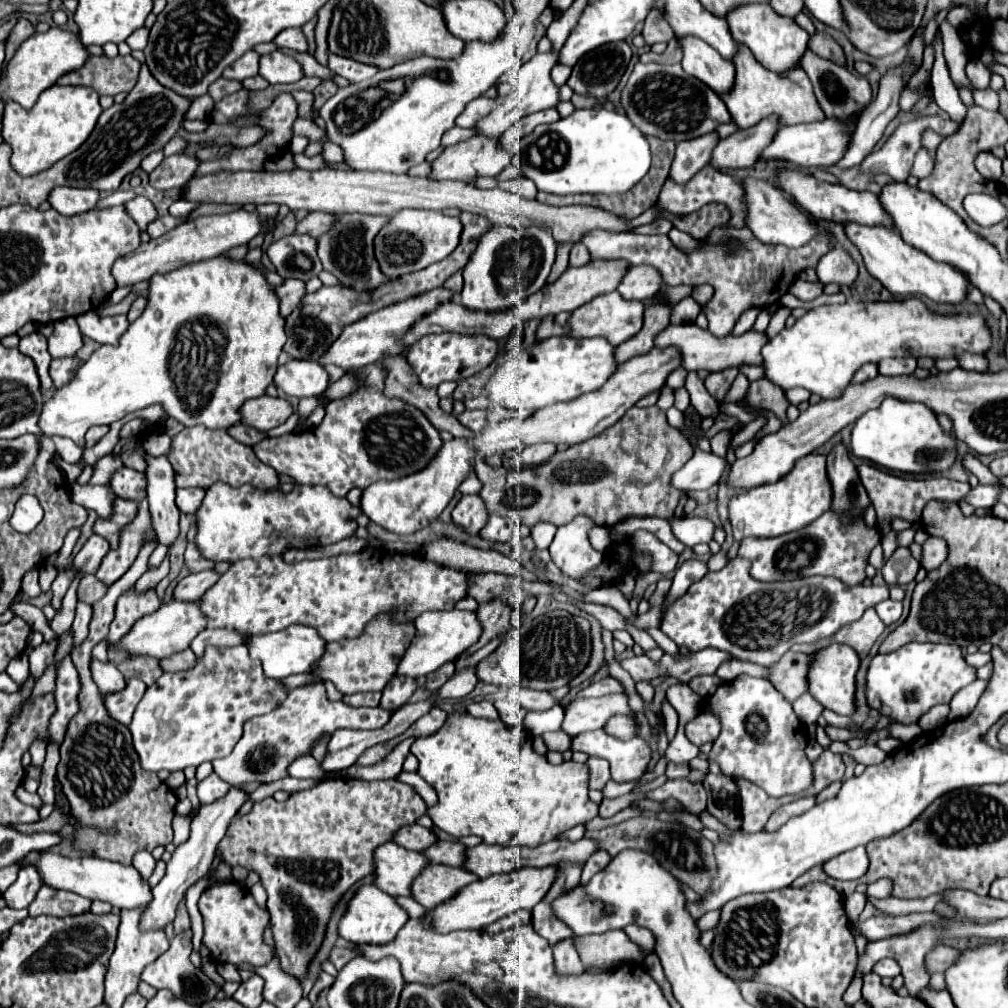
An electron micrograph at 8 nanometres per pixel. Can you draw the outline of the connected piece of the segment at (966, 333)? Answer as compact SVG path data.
M918 297L904 301L872 301L822 305L800 317L794 327L782 329L762 347L766 377L782 387L804 387L822 399L844 393L854 373L866 363L880 363L888 357L954 357L958 351L984 355L992 347L992 333L978 313L940 315L928 309Z

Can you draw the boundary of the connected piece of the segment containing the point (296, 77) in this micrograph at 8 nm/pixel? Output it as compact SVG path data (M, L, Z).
M274 51L274 53L262 57L260 75L270 85L286 85L286 83L300 81L304 77L304 71L302 71L302 65L292 55Z

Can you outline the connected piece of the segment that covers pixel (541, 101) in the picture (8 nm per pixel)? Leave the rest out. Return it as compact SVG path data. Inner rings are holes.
M554 51L544 53L544 55L538 53L530 61L522 63L518 67L518 71L514 73L514 77L512 77L514 91L508 97L500 99L500 105L498 105L498 109L494 109L494 113L482 117L476 123L476 135L488 137L488 139L498 139L514 121L518 121L518 119L522 119L522 117L526 117L530 113L556 107L558 105L558 87L554 87L554 83L550 81L550 69L556 63L558 63L558 53L554 53Z

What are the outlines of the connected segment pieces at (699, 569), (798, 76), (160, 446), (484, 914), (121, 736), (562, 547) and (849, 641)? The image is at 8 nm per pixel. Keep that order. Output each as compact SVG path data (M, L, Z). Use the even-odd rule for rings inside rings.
M690 559L686 563L682 563L676 573L674 573L674 583L668 591L668 601L678 599L682 593L686 593L686 589L696 583L698 579L702 579L708 573L708 565L700 559Z
M738 47L738 53L732 59L734 67L736 67L736 79L730 91L722 93L722 101L728 103L728 111L732 115L732 121L740 127L752 127L756 125L762 117L768 115L780 115L780 121L784 125L796 125L796 123L814 123L814 121L822 121L824 113L814 97L810 79L806 75L804 69L794 67L790 71L784 73L772 73L766 67L762 67L754 55L750 53L750 49L746 47Z
M148 433L146 439L144 439L144 443L142 443L142 447L152 457L168 455L170 447L172 447L172 437L168 437L166 433Z
M522 867L516 871L510 871L506 875L490 875L486 879L478 879L470 885L466 885L464 889L460 889L458 897L454 897L454 901L446 901L446 905L438 905L438 909L426 911L426 915L430 915L434 929L446 933L446 931L454 931L454 929L484 929L490 923L518 911L518 909L532 909L552 887L554 879L556 879L556 871L558 867L542 867L542 869L534 869L534 867Z
M154 541L144 543L134 565L124 573L124 577L110 585L110 589L100 601L92 603L94 613L88 625L88 637L70 653L72 663L80 675L80 711L68 723L66 737L60 747L62 757L58 763L58 781L62 783L62 791L70 803L72 815L80 821L80 827L76 829L76 849L92 849L96 857L120 861L122 865L130 865L136 851L152 851L158 845L172 843L172 817L178 799L172 789L168 789L168 785L158 779L156 773L144 771L140 767L140 757L132 745L132 735L128 727L114 721L106 713L106 707L102 705L102 693L98 691L90 675L90 653L96 643L106 639L108 625L114 619L118 597L130 591L134 583L148 571L148 557L154 549ZM98 827L116 827L118 835L108 837Z
M576 515L570 523L560 525L548 551L562 573L580 581L588 571L598 569L604 555L590 543L590 529L596 523L586 515Z
M868 609L858 621L854 621L850 625L844 625L842 629L838 629L838 633L834 633L828 639L822 639L820 647L830 645L830 643L846 643L852 649L856 649L856 653L860 657L866 657L870 647L882 635L884 629L886 629L886 625L880 621L876 611Z

